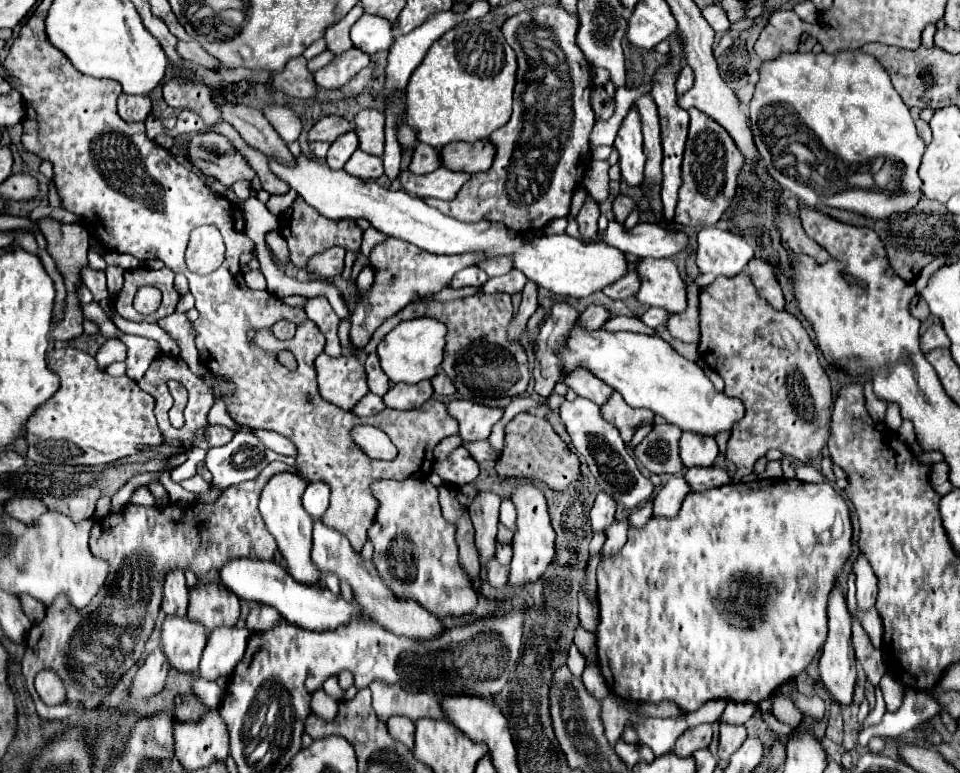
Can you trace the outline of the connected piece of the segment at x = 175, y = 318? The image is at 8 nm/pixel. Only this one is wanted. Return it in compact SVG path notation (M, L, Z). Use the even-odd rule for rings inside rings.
M172 313L164 319L160 319L158 323L180 347L180 357L188 363L188 367L198 375L202 377L214 391L214 397L220 395L220 391L216 389L216 383L210 379L208 375L208 369L202 365L200 357L198 357L198 351L196 351L196 345L194 345L194 329L192 329L192 323L186 319L184 313Z

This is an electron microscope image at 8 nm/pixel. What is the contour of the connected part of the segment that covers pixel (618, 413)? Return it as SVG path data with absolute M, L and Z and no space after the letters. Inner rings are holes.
M612 391L608 403L600 405L600 413L604 415L604 419L612 425L616 425L616 429L620 431L620 437L624 439L624 443L628 443L634 435L634 431L640 425L650 425L654 415L648 409L636 409L636 407L628 407L628 403L624 403L622 395L618 391Z

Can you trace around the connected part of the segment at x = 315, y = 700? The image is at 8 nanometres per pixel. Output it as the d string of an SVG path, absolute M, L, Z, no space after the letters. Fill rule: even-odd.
M318 689L312 695L312 713L330 721L338 713L338 701L332 699L324 689Z

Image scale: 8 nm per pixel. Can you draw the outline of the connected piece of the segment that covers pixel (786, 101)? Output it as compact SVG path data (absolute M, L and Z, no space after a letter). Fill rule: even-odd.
M822 51L818 55L784 53L772 63L762 65L760 81L756 83L756 93L750 101L750 129L754 133L756 149L768 165L768 173L782 189L808 207L836 207L870 219L886 219L892 213L912 209L922 197L918 167L926 145L918 137L914 119L900 93L892 87L888 73L872 55L862 51ZM792 117L796 117L800 125L806 125L820 141L820 155L826 165L826 175L820 175L820 183L798 183L776 167L772 147L788 135ZM874 157L890 157L906 165L902 177L906 197L886 197L878 191L860 189L848 183L852 181L852 165L862 165Z

